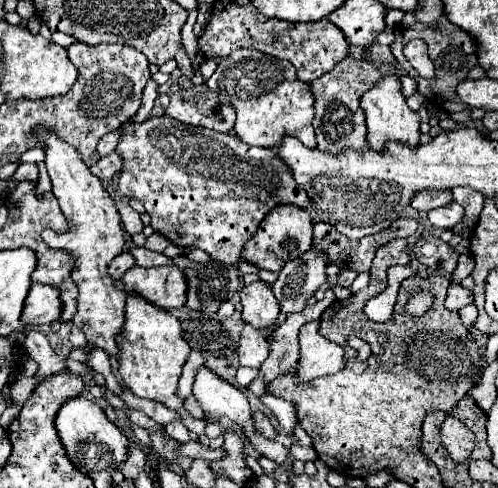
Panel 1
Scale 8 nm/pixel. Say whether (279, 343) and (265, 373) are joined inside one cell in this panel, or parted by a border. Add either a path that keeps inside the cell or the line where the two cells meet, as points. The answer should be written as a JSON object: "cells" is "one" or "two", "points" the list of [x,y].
{"cells":"one","points":[[274,359]]}

